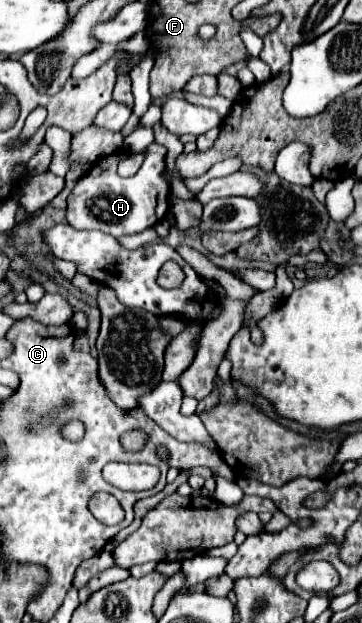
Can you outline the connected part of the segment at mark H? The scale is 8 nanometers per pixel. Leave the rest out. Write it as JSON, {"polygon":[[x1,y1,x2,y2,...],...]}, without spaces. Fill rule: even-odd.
{"polygon":[[149,145,145,149,147,157,141,165,141,169,133,177,121,177,117,173,117,163,127,157,127,153,119,151,115,155,99,159,93,169,83,175,73,193,67,199,67,221,79,229,79,231,103,231,107,235,111,233,141,233,155,223,159,223,169,209,169,183,163,177,163,167,165,167,165,153,167,149,163,145]]}

